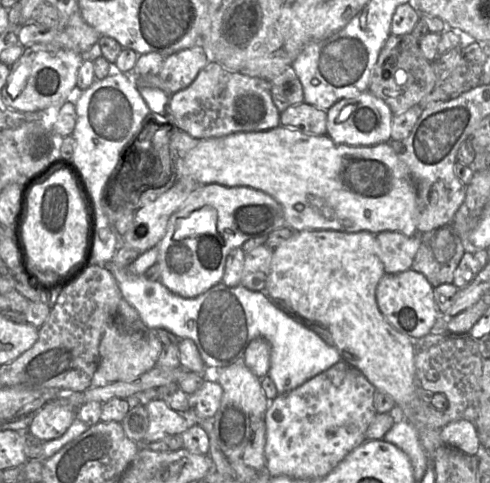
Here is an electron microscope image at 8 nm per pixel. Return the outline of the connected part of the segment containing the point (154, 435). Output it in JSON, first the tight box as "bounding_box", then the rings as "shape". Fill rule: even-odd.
{"bounding_box":[144,399,192,443],"shape":[[[160,399],[148,402],[145,408],[149,417],[148,429],[144,436],[145,443],[158,441],[168,436],[180,436],[192,425],[187,418]]]}

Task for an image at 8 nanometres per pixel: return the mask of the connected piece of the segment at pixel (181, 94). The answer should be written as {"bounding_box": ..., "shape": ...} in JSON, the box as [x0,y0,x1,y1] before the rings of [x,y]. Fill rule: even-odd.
{"bounding_box":[168,61,281,140],"shape":[[[214,61],[208,62],[187,88],[172,94],[168,104],[168,115],[173,121],[174,129],[177,127],[198,140],[223,137],[237,132],[270,130],[281,125],[280,114],[272,100],[269,81],[231,72]]]}

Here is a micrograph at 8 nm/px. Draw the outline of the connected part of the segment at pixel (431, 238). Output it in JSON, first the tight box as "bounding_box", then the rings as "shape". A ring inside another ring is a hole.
{"bounding_box":[411,224,465,287],"shape":[[[446,224],[420,234],[420,246],[411,268],[423,274],[437,287],[453,283],[454,271],[465,250],[461,239],[451,224]]]}

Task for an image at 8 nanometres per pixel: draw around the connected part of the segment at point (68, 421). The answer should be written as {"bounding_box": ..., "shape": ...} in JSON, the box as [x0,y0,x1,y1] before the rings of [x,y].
{"bounding_box":[28,397,76,442],"shape":[[[60,397],[46,403],[28,426],[31,435],[43,442],[61,437],[76,419],[76,411]]]}

